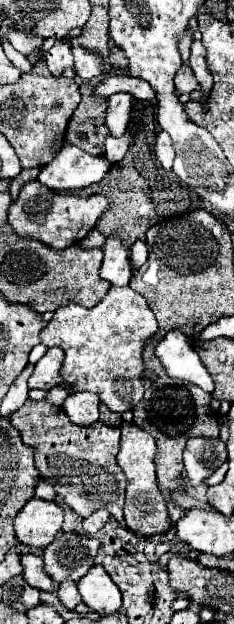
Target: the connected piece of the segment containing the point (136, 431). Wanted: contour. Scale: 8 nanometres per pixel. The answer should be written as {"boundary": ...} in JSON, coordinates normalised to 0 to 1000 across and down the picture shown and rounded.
{"boundary":[[[530,679],[521,683],[521,708],[513,708],[513,728],[504,728],[504,747],[530,753],[547,766],[538,782],[538,808],[530,808],[530,833],[547,849],[564,849],[581,859],[658,859],[701,856],[726,849],[735,837],[709,817],[709,801],[675,782],[667,769],[667,747],[658,747],[658,728],[667,728],[667,705],[641,692],[590,686],[581,679]]]}

